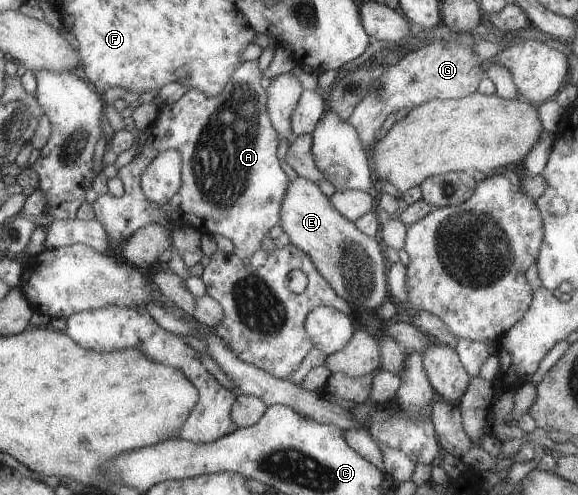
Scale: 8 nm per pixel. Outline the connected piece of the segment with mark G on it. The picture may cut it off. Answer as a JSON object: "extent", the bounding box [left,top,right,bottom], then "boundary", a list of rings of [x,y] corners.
{"extent":[347,40,485,151],"boundary":[[[436,40],[385,67],[347,121],[356,128],[364,148],[370,151],[380,139],[382,123],[392,112],[397,113],[404,108],[412,110],[432,99],[459,99],[475,93],[482,76],[485,76],[480,63],[472,52],[472,46],[462,48],[460,42]]]}

